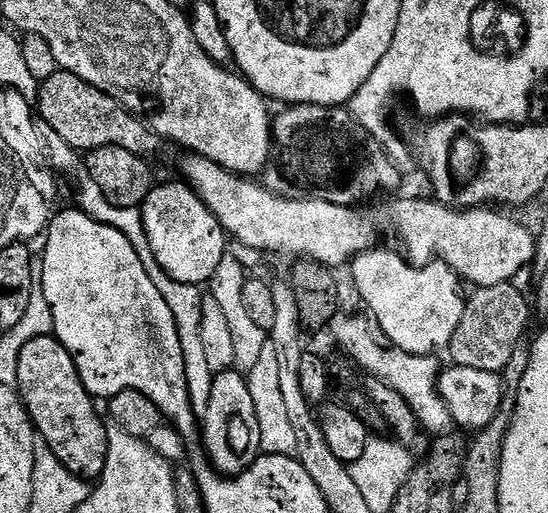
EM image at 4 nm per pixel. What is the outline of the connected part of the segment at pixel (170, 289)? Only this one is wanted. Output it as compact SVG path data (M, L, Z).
M119 225L117 231L124 233L125 238L132 244L133 250L141 259L149 279L153 279L153 287L161 291L165 303L169 303L169 311L173 313L175 326L179 329L181 339L181 351L185 355L185 375L187 376L187 386L189 387L189 399L196 410L202 409L209 403L209 391L211 390L211 379L213 374L209 369L208 360L205 359L205 348L202 342L202 299L204 290L197 285L189 283L177 283L168 273L157 263L153 255L153 247L149 247L149 239L145 235L143 225Z

